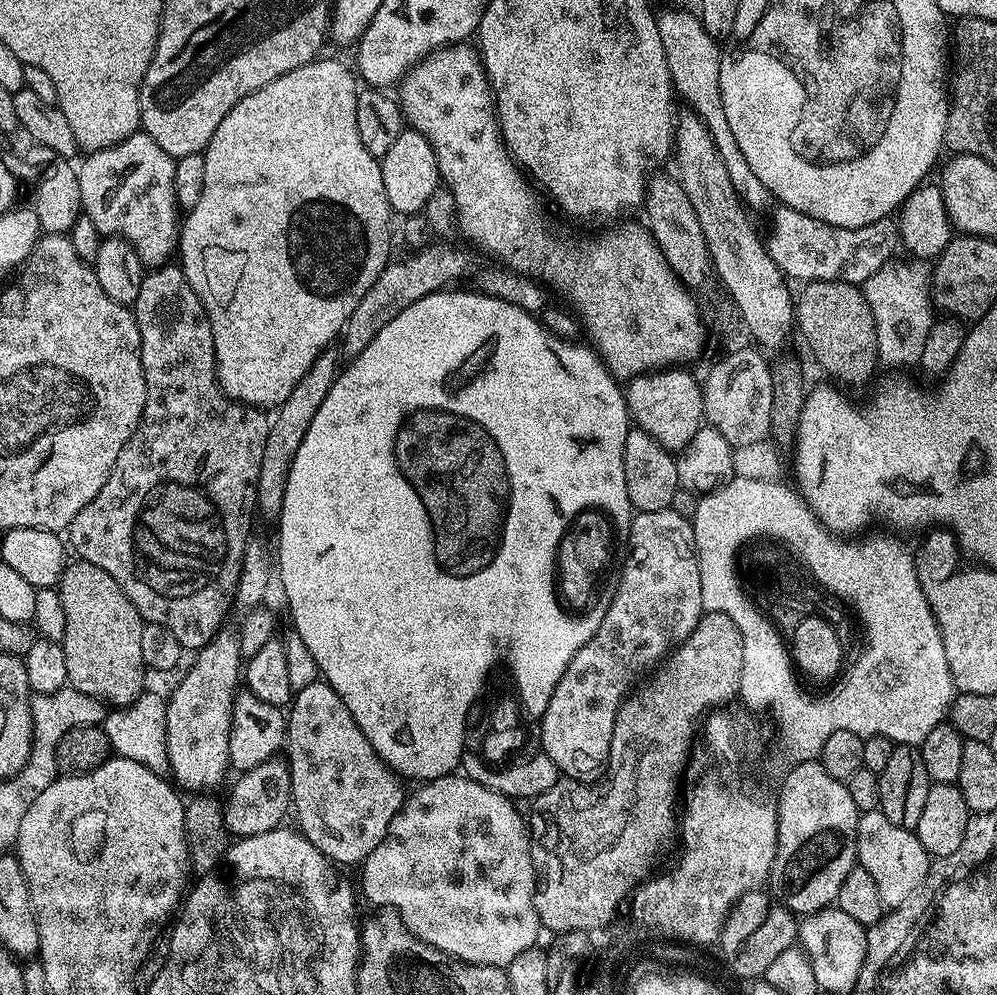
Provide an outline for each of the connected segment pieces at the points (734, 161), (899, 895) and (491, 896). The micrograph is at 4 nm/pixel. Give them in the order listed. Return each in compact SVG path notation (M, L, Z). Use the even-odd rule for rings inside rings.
M660 12L656 17L658 38L662 40L662 50L666 54L666 66L670 70L670 78L675 91L688 103L687 107L699 116L710 130L714 138L714 146L718 146L718 154L722 154L722 162L726 166L726 174L730 180L756 180L754 170L750 170L742 150L738 150L738 141L730 130L730 122L726 122L726 106L722 106L722 90L720 89L720 57L721 45L702 26L699 15L692 12Z
M879 810L860 814L856 859L859 867L864 868L866 874L874 880L874 886L878 886L878 894L888 910L912 899L930 867L928 851L922 842L918 842L915 831L894 826L894 822L890 822L890 818L886 818L886 814Z
M463 774L443 776L437 780L421 783L417 788L420 789L413 796L411 793L398 810L398 814L394 814L382 842L378 842L378 846L374 846L374 850L364 859L363 865L359 869L364 896L370 903L376 904L372 906L391 908L402 918L402 922L415 936L422 938L422 942L442 950L447 956L456 956L468 964L485 964L507 969L508 964L514 962L514 958L518 958L518 954L522 954L522 950L533 947L537 943L536 935L541 935L542 932L532 897L536 892L536 868L532 864L532 842L525 817L518 814L509 797L490 790Z

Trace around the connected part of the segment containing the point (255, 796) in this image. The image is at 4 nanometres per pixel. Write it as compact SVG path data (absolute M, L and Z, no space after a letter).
M273 758L254 766L254 770L241 772L235 777L236 785L232 788L224 804L224 821L233 837L243 838L254 834L266 834L281 827L284 815L289 815L292 802L292 778L288 761Z

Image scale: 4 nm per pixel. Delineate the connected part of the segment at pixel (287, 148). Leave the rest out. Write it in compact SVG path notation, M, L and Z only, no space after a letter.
M317 58L310 61L309 64L298 66L298 70L290 70L290 74L282 74L282 78L274 78L274 82L262 86L257 92L251 92L246 98L239 100L239 102L237 102L230 110L230 114L226 114L226 118L222 118L218 130L214 130L214 134L210 138L208 147L203 151L204 161L206 162L206 179L202 182L202 195L200 195L197 204L193 206L193 208L187 209L180 229L178 264L179 267L183 268L186 278L190 282L190 286L198 294L198 298L202 302L202 306L210 318L210 326L212 327L212 333L214 334L216 381L220 384L221 391L223 391L224 395L228 396L229 399L236 401L238 404L248 404L251 408L258 408L261 410L275 410L279 408L282 402L286 402L286 398L290 398L290 393L294 390L294 386L298 386L298 382L302 382L302 374L306 374L306 370L310 370L310 366L314 366L314 362L317 358L319 358L329 345L331 345L328 343L330 343L332 339L335 341L337 337L343 333L346 322L350 318L350 314L354 314L354 310L358 310L358 302L362 302L362 298L366 298L366 290L370 290L370 286L374 286L374 282L378 282L378 274L382 274L384 267L390 263L391 256L388 255L392 252L391 224L392 219L394 219L394 213L390 206L390 202L386 198L386 186L382 186L380 161L377 157L370 154L370 150L366 150L366 146L362 146L362 138L358 138L358 121L354 119L356 94L358 91L357 77L354 75L353 69L351 67L348 69L342 61L324 59L325 58Z

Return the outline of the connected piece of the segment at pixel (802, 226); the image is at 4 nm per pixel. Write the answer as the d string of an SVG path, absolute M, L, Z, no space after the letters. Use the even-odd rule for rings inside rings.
M780 206L777 209L772 216L772 233L766 236L766 247L772 261L789 281L837 280L863 286L870 274L882 270L882 266L897 255L898 224L895 219L885 218L870 222L870 226L847 228L830 226L793 208Z

